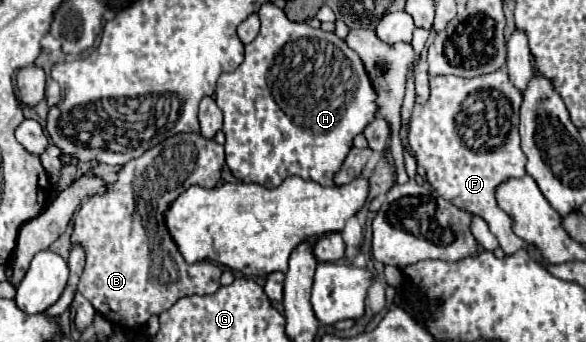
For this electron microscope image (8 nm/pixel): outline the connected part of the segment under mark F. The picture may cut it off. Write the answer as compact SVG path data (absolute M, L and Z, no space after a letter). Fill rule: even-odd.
M505 68L491 74L475 76L471 80L457 76L437 76L429 80L429 86L429 100L425 104L415 104L411 118L409 144L417 154L417 164L427 170L427 182L439 196L445 196L445 200L449 200L451 204L465 208L475 216L481 216L487 222L489 230L497 236L505 256L511 256L519 248L523 248L525 242L515 236L515 232L511 230L511 218L497 206L495 188L507 178L525 176L527 158L519 146L519 108L523 96L521 92L517 92L517 88L513 88L513 84L509 84Z

